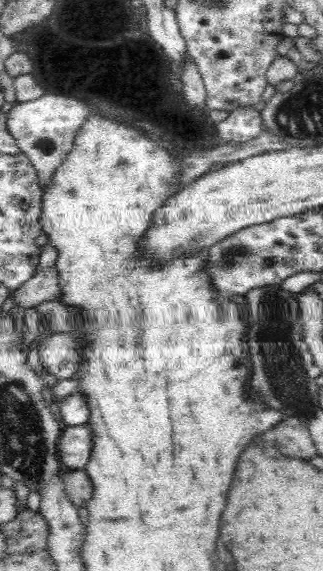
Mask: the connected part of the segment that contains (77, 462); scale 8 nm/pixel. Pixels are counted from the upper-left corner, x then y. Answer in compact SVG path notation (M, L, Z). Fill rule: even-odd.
M88 424L65 427L58 441L58 457L63 469L84 470L92 447L92 428Z

